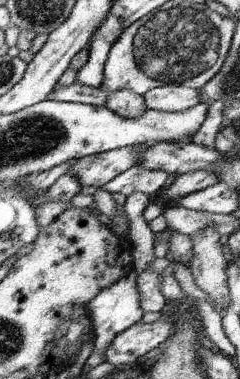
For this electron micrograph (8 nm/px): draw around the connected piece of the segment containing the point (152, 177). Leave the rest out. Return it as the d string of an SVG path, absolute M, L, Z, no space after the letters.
M133 165L106 182L102 189L111 194L115 194L115 192L123 194L124 197L141 191L153 199L156 192L163 188L167 175L166 172L160 170L149 170L140 168L139 165Z

